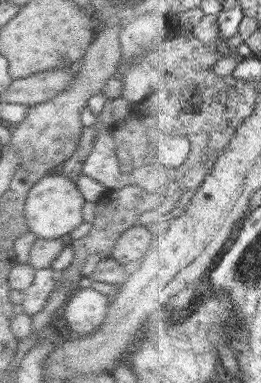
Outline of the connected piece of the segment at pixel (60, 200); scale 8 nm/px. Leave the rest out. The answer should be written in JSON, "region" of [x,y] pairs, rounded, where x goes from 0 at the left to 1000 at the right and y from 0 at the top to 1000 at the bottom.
{"region":[[[230,449],[165,460],[123,483],[96,527],[96,577],[111,601],[146,619],[211,624],[268,611],[314,585],[314,543],[326,512],[307,501],[287,473]]]}

